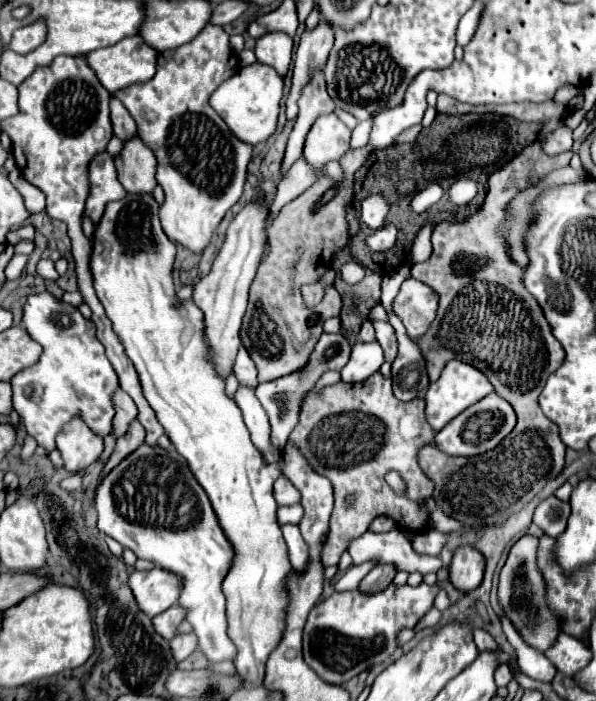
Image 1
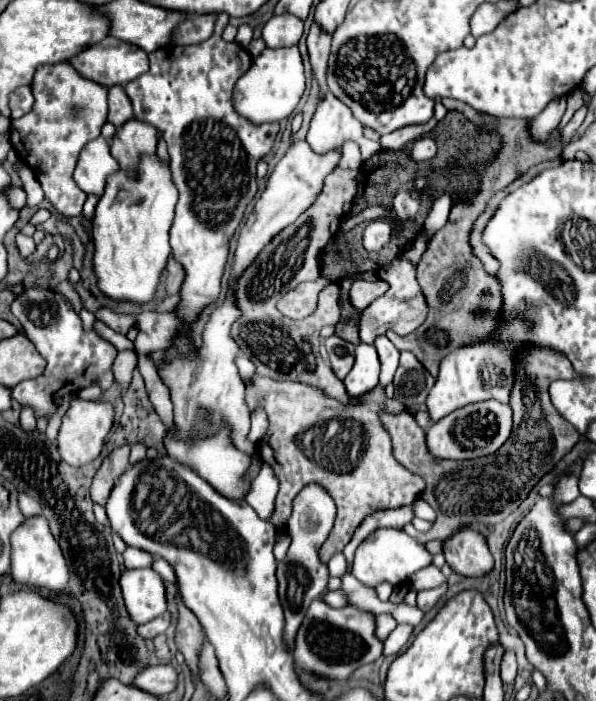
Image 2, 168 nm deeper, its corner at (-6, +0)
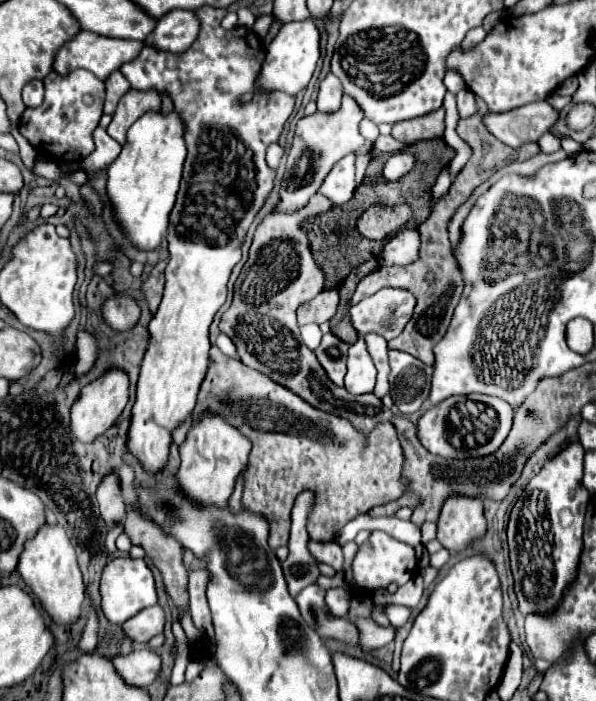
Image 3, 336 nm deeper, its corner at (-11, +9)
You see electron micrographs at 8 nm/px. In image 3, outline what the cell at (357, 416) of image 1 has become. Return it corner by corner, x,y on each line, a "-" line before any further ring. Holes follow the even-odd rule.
217,346
211,348
211,360
213,364
209,366
209,374
201,384
195,414
199,414
205,408
211,408
251,438
253,448
251,448
247,470
245,470
243,508
259,512
271,522
269,546
273,550
287,544
287,534
291,526
291,520
289,520
291,508
293,508
295,496
303,488
311,488
317,494
317,506
309,518
309,536
315,542
335,540
335,536
347,522
351,522
359,514
367,514
371,508
379,504
397,500
399,496
407,492
409,482
401,474
403,456
401,456
395,428
391,424
375,426
373,432
363,434
361,430
351,426
349,420
339,418
337,414
331,414
331,412
317,410
309,402
305,402
301,396
291,392
289,388
273,382
269,376
261,374
259,370
245,366
239,358
225,356

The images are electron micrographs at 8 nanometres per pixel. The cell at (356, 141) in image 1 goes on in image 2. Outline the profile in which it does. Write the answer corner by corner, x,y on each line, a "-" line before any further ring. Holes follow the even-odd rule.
352,141
344,143
344,155
342,155
338,167
340,169
358,169
360,163
362,161
360,161
360,149
358,149
358,145
352,143

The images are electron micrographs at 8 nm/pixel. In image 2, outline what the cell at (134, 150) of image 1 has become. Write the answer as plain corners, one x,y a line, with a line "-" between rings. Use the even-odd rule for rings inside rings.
132,117
128,123
116,129
110,151
122,169
134,171
140,153
156,153
156,143
158,131
150,123
142,123
140,119

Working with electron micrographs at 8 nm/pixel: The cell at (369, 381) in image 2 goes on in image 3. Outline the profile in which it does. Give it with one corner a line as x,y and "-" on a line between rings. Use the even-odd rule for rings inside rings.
359,338
349,348
345,388
351,394
367,394
367,392
373,392
375,378
377,378
377,368
373,364
373,358
371,358
371,354
367,350
365,340

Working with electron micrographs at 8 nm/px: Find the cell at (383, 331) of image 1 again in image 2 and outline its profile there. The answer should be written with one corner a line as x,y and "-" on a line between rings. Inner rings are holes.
376,337
376,341
374,341
374,347
376,347
376,351
378,351
378,359
380,359
380,365
382,365
382,369
380,369
380,387
386,387
386,385
390,385
392,383
392,377
394,377
394,373
396,373
396,367
398,367
398,357
400,357
400,353
398,353
398,349
390,343
390,339
388,337

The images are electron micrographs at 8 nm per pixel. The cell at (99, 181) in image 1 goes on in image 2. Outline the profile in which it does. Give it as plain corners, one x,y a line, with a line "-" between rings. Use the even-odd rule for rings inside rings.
98,137
86,143
82,149
74,171
74,181
84,193
96,193
100,197
104,193
106,177
118,167
118,161
110,155
108,141
104,137

